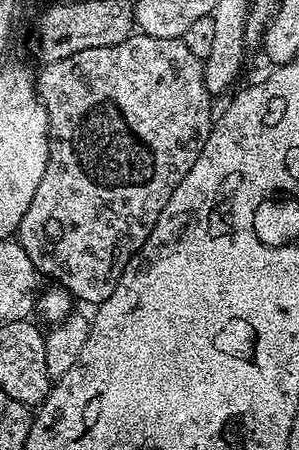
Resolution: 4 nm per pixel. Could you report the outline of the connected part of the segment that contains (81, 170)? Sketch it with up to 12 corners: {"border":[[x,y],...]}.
{"border":[[132,34],[36,76],[16,239],[103,304],[212,131],[202,60]]}

